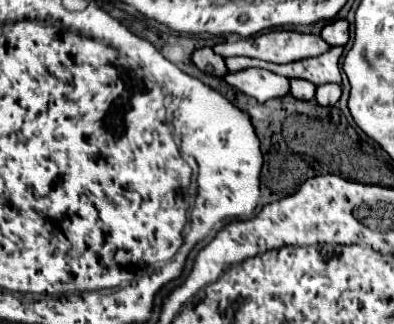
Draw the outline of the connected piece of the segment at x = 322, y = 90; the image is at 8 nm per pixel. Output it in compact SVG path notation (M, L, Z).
M321 84L321 86L317 86L315 100L321 106L335 106L339 98L341 98L341 86L339 84Z

